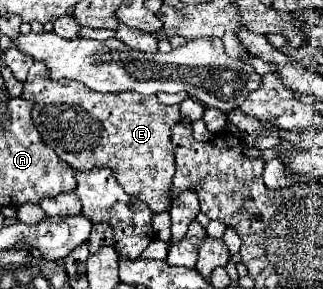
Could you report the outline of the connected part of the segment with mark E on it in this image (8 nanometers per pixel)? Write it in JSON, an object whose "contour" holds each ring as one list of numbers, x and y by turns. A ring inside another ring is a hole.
{"contour":[[35,60,33,66,29,68,29,76,27,76,27,80,25,80,25,88,23,88,23,94,21,94,21,96,33,102,33,122,35,122,35,128,39,130,43,142,45,142,49,148,53,148,55,154,57,154,63,162,67,162,71,168,75,168,75,170,79,170,79,172,87,172,87,170,91,170,91,168,95,168,95,166,107,166,107,168,111,168,111,170,115,172,115,178,119,180,119,184,121,184,123,188,127,188,127,194,133,194,133,196,137,196,139,200,143,200,143,202,153,210,153,214,161,214,161,212,167,212,167,210,169,210,169,204,171,204,171,194,169,194,169,192,171,192,171,180,173,180,173,176,175,176,173,146,171,146,169,136,171,136,171,128,181,120,181,116,179,116,179,106,165,106,165,104,161,104,161,102,157,100,155,94,151,94,151,96,139,96,139,92,101,94,101,92,91,92,91,90,87,90,87,86,85,86,85,84,79,84,77,80,51,80,51,78,47,76,47,66,43,64,43,60]]}

